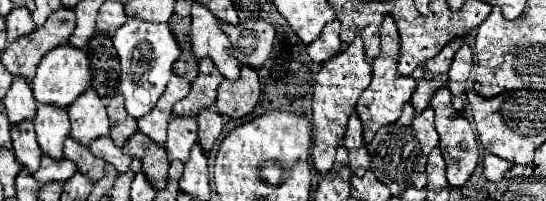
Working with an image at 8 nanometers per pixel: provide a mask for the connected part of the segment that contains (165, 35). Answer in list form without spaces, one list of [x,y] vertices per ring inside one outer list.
[[[129,17],[113,35],[97,33],[87,45],[93,79],[93,89],[103,95],[123,93],[125,109],[131,117],[139,119],[147,115],[157,99],[163,95],[181,49],[167,23],[151,23],[137,17]]]

